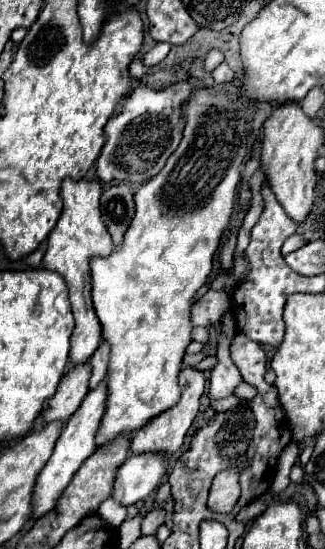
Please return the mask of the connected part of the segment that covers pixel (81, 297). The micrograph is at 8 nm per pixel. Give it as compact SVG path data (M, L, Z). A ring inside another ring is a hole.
M65 178L61 186L61 198L63 198L63 212L57 220L55 228L47 236L47 252L43 256L43 268L63 274L69 294L71 294L71 310L75 318L75 328L71 334L71 352L69 358L73 364L87 362L93 352L97 350L101 342L101 322L97 320L97 314L93 310L91 302L91 266L89 262L95 256L109 256L113 252L113 242L109 238L109 232L101 220L99 212L99 196L101 196L101 184L99 180L71 180Z

